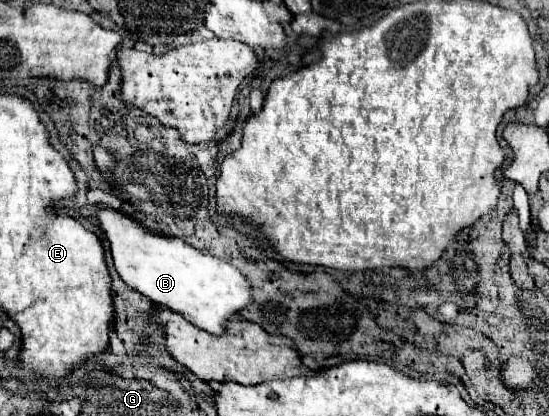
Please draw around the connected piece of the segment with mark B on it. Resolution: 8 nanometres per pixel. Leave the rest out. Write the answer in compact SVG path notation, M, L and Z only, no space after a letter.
M85 205L81 209L81 217L89 217L105 229L115 269L129 287L149 297L157 307L167 307L169 311L183 315L207 333L223 335L227 331L227 321L251 305L253 287L229 261L205 255L179 237L151 233L115 209Z

